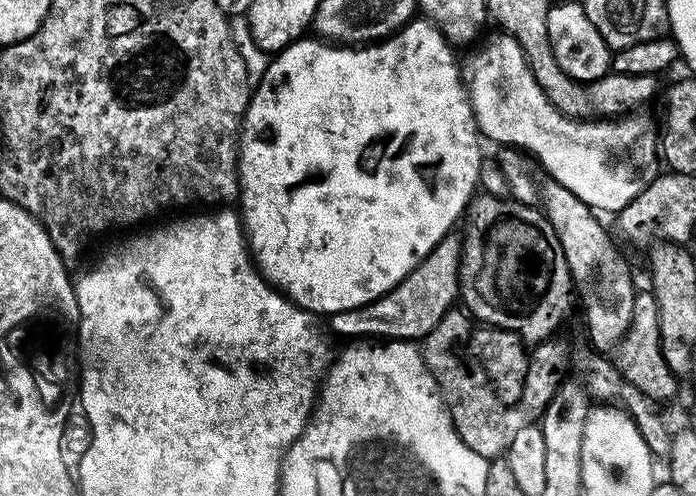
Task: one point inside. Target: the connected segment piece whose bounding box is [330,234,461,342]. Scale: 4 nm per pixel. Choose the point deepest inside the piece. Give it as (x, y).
(407, 313)

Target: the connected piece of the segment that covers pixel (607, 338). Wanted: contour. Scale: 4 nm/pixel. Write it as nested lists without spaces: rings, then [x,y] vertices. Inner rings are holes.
[[[555,182],[542,188],[542,208],[549,225],[556,234],[560,249],[568,263],[575,291],[584,299],[584,324],[588,327],[588,340],[593,349],[601,354],[619,349],[622,338],[630,324],[634,298],[632,272],[624,265],[618,249],[612,245],[608,232],[595,220],[594,212],[574,194]],[[612,348],[612,349],[611,349]]]

